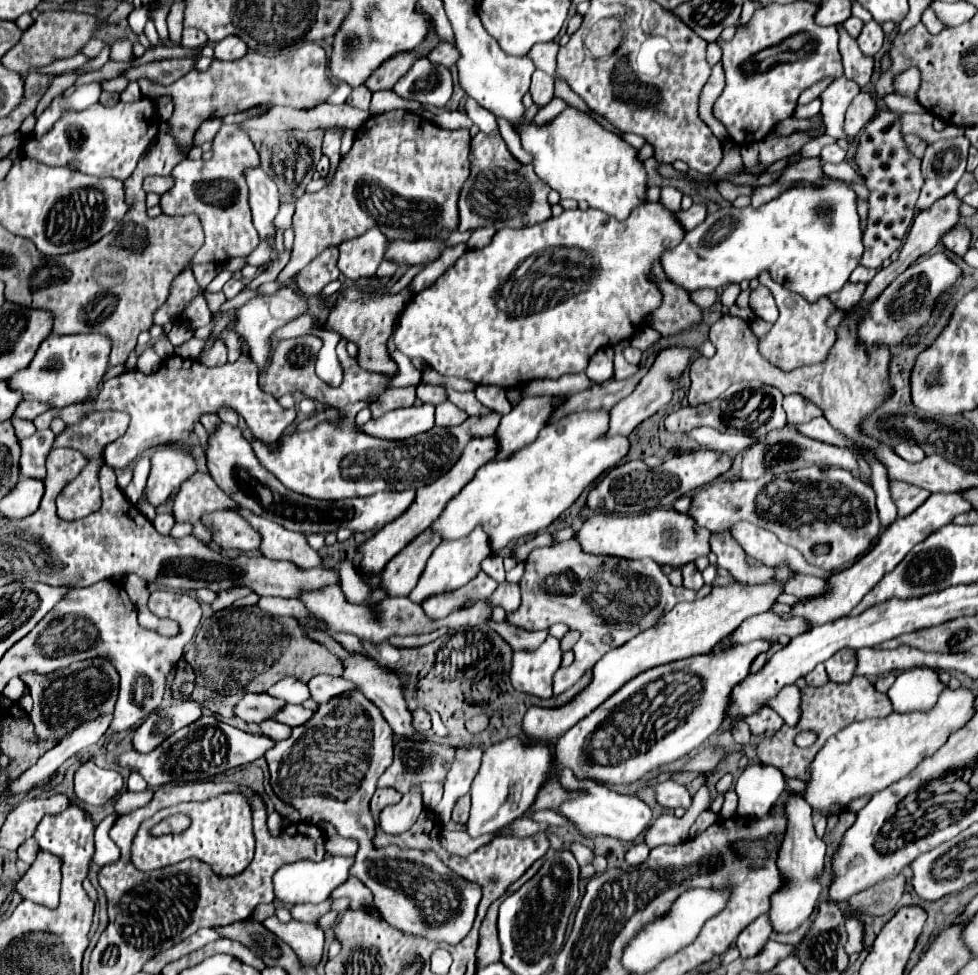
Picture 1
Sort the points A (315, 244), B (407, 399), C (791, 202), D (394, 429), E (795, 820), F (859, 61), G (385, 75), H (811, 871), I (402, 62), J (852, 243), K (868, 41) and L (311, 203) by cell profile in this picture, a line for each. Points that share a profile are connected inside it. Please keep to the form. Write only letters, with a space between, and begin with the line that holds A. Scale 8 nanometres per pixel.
A L
B
C J
D
E H
F
G I
K

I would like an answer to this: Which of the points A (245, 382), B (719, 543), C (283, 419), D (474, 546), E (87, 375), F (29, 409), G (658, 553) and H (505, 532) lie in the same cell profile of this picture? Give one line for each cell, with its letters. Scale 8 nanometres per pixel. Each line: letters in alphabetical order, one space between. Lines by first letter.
A C
B
D
E
F
G
H

